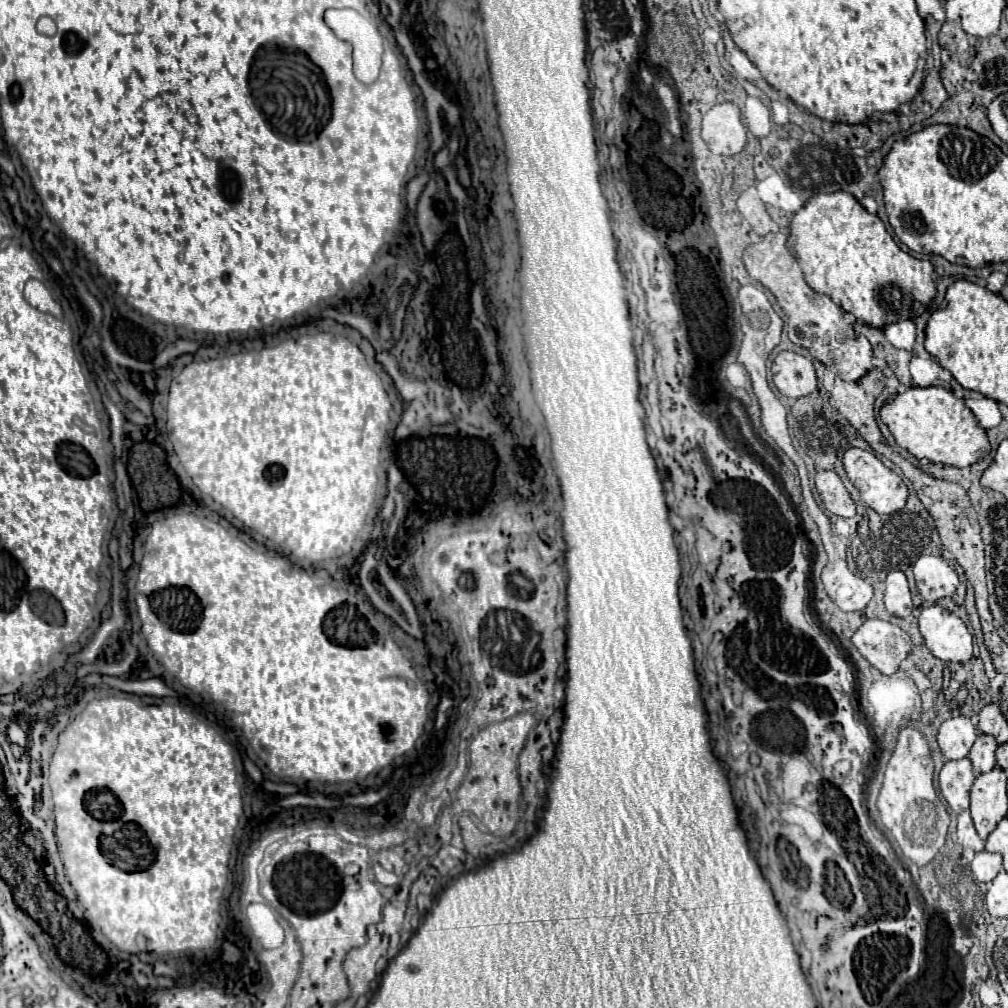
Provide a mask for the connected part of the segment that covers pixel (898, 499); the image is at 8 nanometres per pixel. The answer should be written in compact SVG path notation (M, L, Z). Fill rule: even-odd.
M848 449L844 453L844 469L846 469L846 475L852 481L852 485L860 491L862 501L868 507L872 507L876 513L880 513L880 515L894 513L906 505L908 489L906 489L904 481L892 469L884 467L884 463L874 453L864 451L864 449Z

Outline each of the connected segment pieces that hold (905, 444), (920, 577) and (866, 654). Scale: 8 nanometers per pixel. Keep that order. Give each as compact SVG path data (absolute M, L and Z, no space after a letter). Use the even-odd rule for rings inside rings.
M910 387L910 389L904 389L894 399L890 399L882 405L880 419L884 421L884 425L894 435L898 447L906 449L916 459L928 459L932 463L942 463L942 465L952 465L952 467L968 467L990 451L986 431L978 425L974 413L964 405L962 399L956 399L952 395L952 391L948 391L944 387Z
M920 555L914 563L914 579L920 597L936 603L936 597L950 597L958 589L956 571L936 555Z
M882 619L864 621L852 635L852 645L856 645L860 655L884 675L896 673L910 653L908 633Z

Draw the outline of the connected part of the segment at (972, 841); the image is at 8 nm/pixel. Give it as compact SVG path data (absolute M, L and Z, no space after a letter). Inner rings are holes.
M968 811L958 815L958 843L964 849L972 849L972 851L984 851L984 841L978 837L972 817Z

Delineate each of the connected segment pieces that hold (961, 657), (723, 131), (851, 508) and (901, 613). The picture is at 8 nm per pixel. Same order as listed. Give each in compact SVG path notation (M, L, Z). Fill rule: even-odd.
M940 605L926 607L918 617L918 627L928 651L936 659L964 663L972 657L972 635L964 621L952 611Z
M734 103L714 105L702 119L702 139L716 155L736 155L746 145L746 127Z
M818 471L816 473L816 491L820 493L820 499L826 507L826 511L838 515L838 517L852 517L856 515L856 505L846 491L844 483L834 471Z
M890 571L886 577L884 589L884 605L894 617L908 617L914 609L912 595L908 589L908 579L902 571Z

